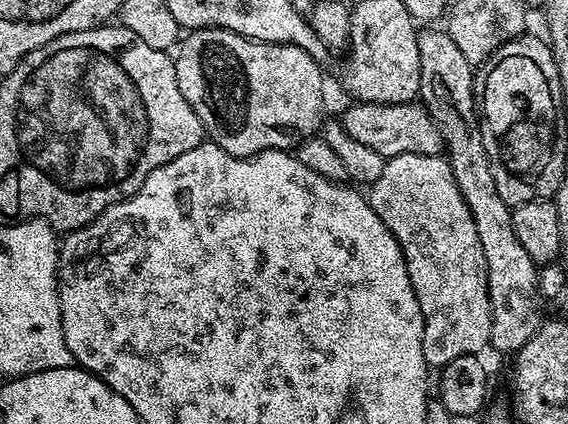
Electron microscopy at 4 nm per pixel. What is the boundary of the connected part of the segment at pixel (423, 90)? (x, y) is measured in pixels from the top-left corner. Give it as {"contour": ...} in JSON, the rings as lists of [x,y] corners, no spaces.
{"contour":[[[430,25],[419,30],[418,33],[418,48],[420,49],[418,99],[422,106],[428,109],[428,113],[434,118],[434,124],[440,129],[444,155],[450,161],[452,177],[456,177],[456,185],[472,213],[472,221],[476,221],[476,234],[480,237],[480,249],[484,249],[486,276],[488,277],[488,297],[490,298],[490,316],[492,317],[490,347],[493,350],[517,353],[544,322],[540,271],[532,261],[532,257],[528,257],[524,245],[520,245],[520,241],[516,237],[516,229],[512,229],[511,204],[506,203],[504,197],[500,197],[499,191],[496,190],[496,181],[492,178],[492,165],[488,165],[488,153],[484,149],[484,141],[482,140],[480,107],[476,102],[475,68],[468,61],[468,57],[464,57],[464,53],[460,53],[460,49],[456,46],[456,41],[452,41],[449,31],[445,29],[437,31],[437,29],[437,26]]]}

